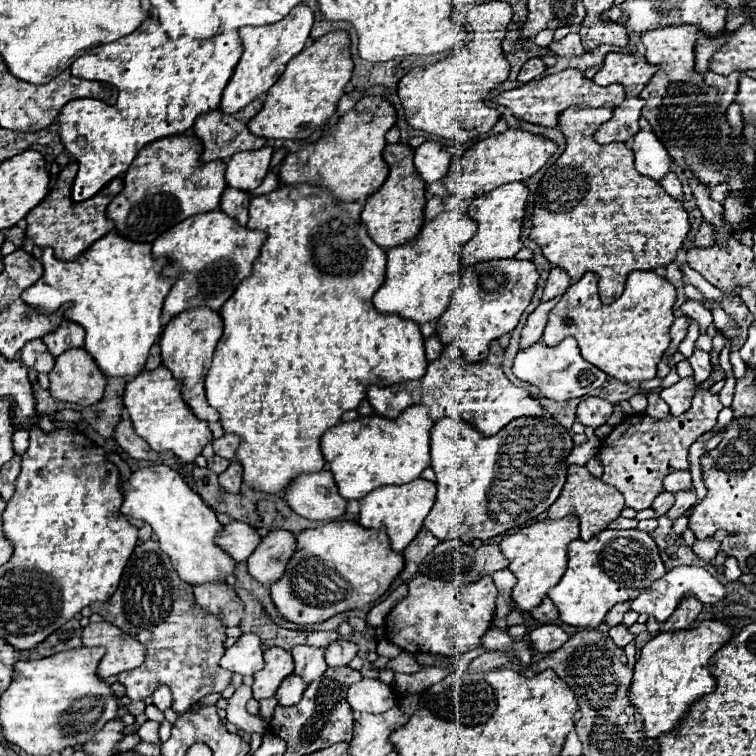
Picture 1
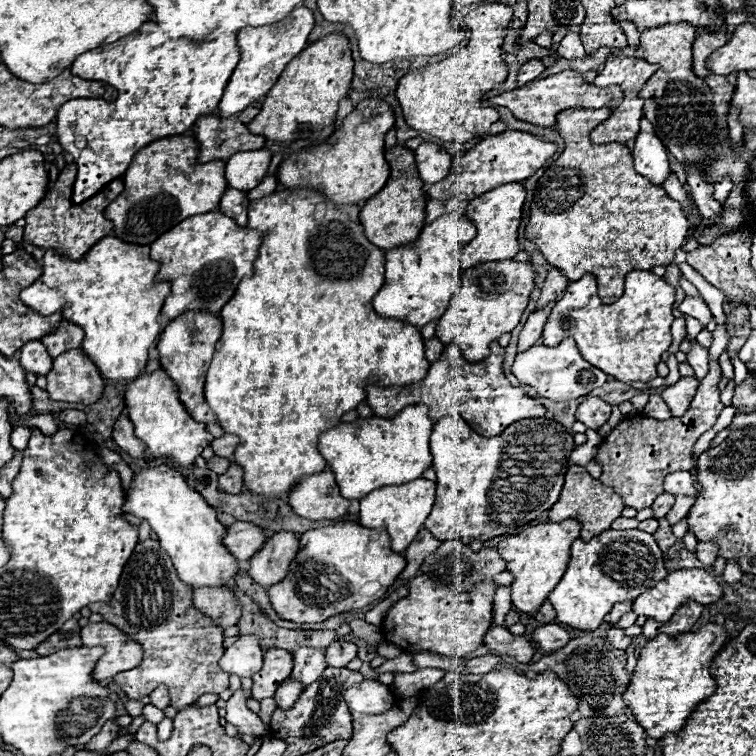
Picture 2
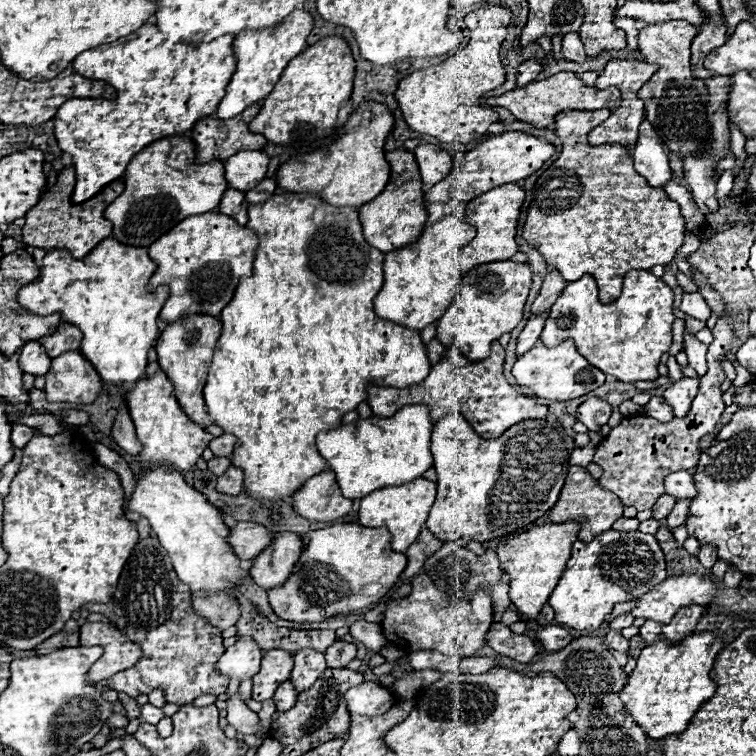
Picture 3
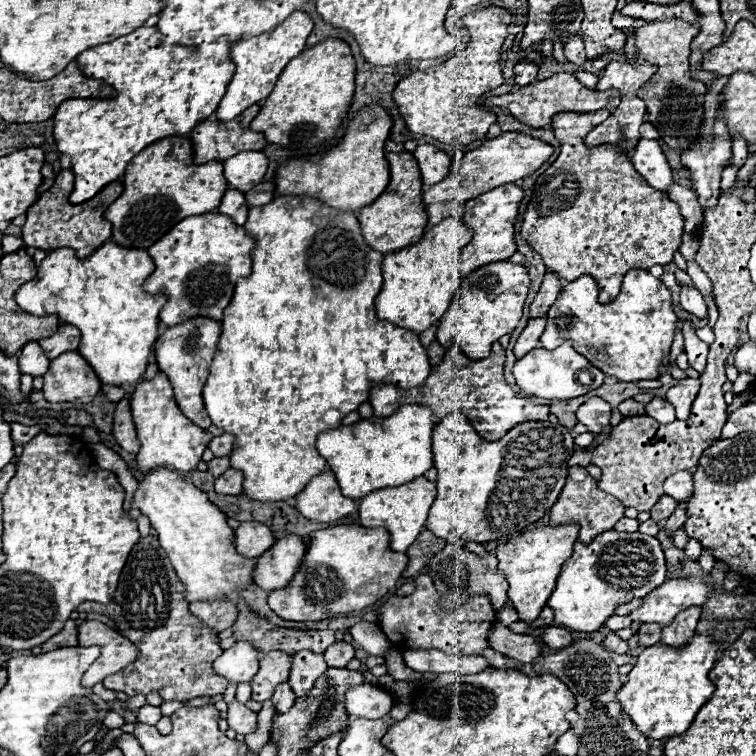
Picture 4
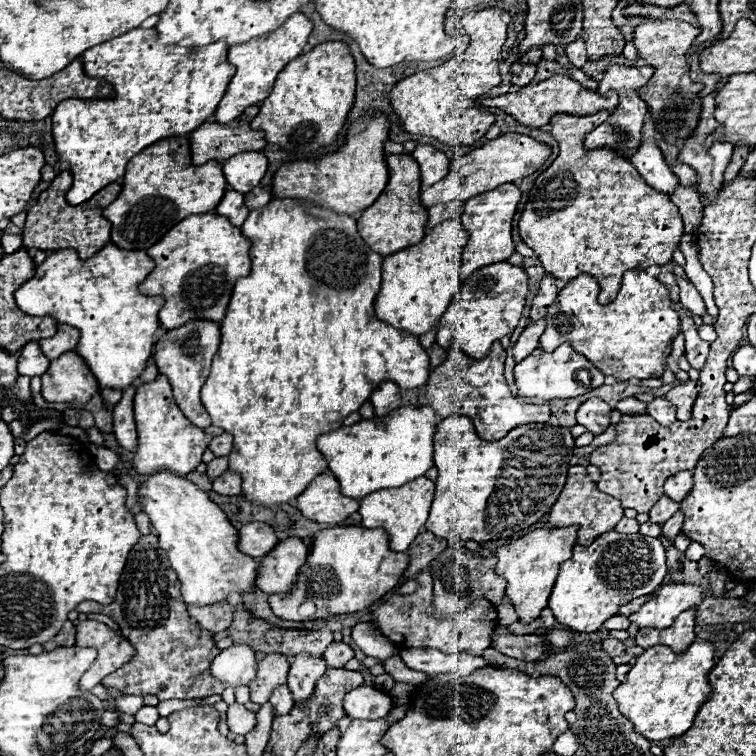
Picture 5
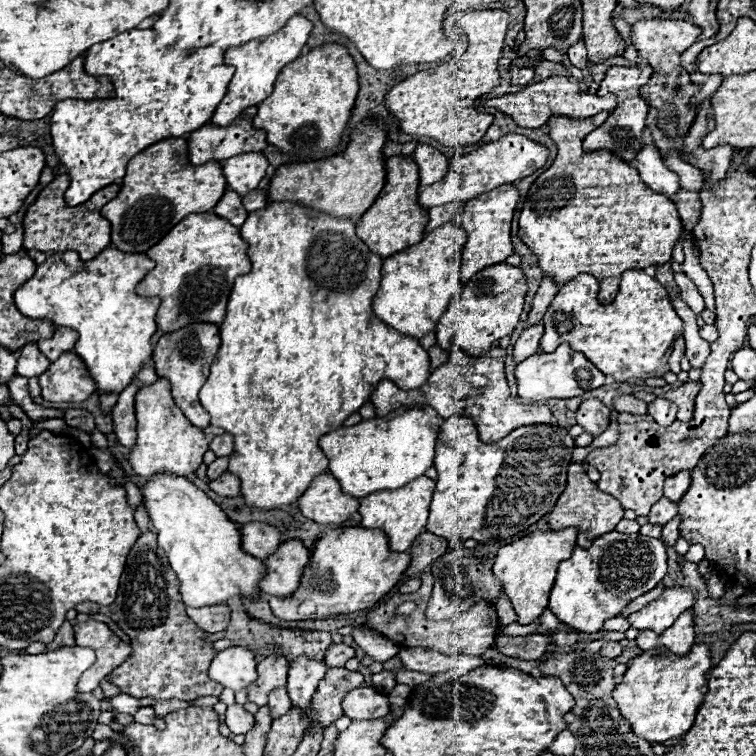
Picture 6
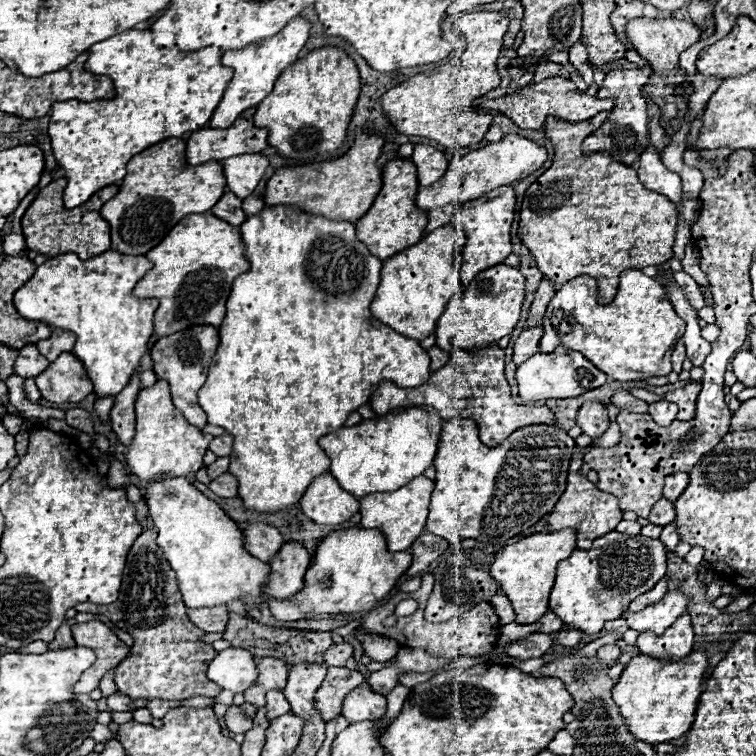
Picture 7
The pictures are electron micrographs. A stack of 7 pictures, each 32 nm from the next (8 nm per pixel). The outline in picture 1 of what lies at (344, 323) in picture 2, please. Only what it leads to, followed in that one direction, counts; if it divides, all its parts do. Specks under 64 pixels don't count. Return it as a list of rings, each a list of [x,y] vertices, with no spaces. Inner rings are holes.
[[[280,186],[272,194],[262,194],[262,198],[250,200],[250,230],[262,230],[268,234],[260,248],[260,256],[254,260],[252,276],[244,278],[242,284],[236,288],[236,292],[226,300],[226,304],[220,310],[220,316],[224,318],[224,334],[216,346],[212,366],[206,374],[206,396],[210,406],[214,406],[220,412],[222,428],[230,434],[240,436],[240,448],[236,452],[236,460],[244,466],[244,480],[252,484],[252,488],[268,494],[278,494],[286,490],[290,484],[288,480],[296,478],[298,474],[318,472],[324,468],[326,460],[320,450],[320,438],[326,430],[340,424],[341,416],[348,410],[356,410],[358,404],[366,398],[366,388],[376,386],[392,386],[402,380],[418,380],[426,374],[426,354],[424,354],[424,338],[420,334],[420,328],[416,322],[408,322],[408,318],[398,318],[392,314],[382,314],[374,308],[372,296],[384,282],[384,266],[386,266],[386,252],[382,246],[378,246],[366,232],[364,224],[360,222],[362,212],[360,202],[338,202],[334,196],[330,196],[328,190],[322,190],[322,186]]]

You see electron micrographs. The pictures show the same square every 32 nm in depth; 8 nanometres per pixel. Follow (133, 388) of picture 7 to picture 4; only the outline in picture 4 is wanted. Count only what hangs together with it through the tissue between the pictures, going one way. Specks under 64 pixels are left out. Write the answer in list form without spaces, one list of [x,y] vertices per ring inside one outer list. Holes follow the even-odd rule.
[[[126,394],[114,414],[114,428],[112,434],[116,438],[116,442],[126,450],[136,454],[140,450],[140,442],[136,440],[136,428],[132,422],[132,414],[130,414],[130,394]]]

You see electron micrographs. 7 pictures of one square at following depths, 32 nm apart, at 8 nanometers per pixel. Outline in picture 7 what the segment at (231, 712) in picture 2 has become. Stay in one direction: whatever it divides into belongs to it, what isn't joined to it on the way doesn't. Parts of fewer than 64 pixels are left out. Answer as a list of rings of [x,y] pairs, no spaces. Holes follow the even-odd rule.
[[[230,706],[226,712],[226,726],[232,734],[246,734],[252,728],[252,718],[248,718],[240,706]]]

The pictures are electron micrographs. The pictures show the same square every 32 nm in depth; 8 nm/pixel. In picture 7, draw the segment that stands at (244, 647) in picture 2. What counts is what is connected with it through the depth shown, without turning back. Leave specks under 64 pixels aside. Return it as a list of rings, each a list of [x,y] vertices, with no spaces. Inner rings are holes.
[[[226,648],[210,662],[208,678],[234,694],[244,692],[256,680],[254,656],[248,650]]]

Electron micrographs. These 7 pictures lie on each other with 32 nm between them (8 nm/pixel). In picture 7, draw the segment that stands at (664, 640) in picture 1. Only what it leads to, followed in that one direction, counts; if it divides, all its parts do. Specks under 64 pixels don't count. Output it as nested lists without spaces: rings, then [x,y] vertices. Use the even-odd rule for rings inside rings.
[[[694,648],[686,660],[664,662],[650,658],[648,654],[634,656],[620,676],[620,682],[612,690],[612,698],[620,708],[630,732],[648,744],[660,744],[684,736],[692,722],[704,688],[704,672],[708,668],[706,650]]]

